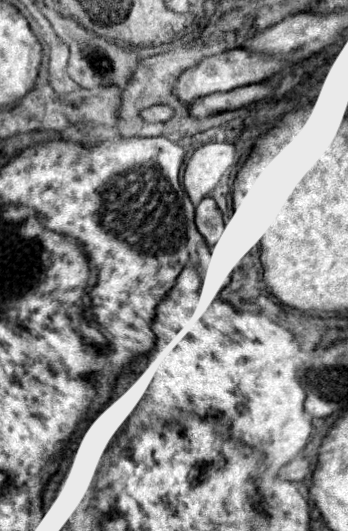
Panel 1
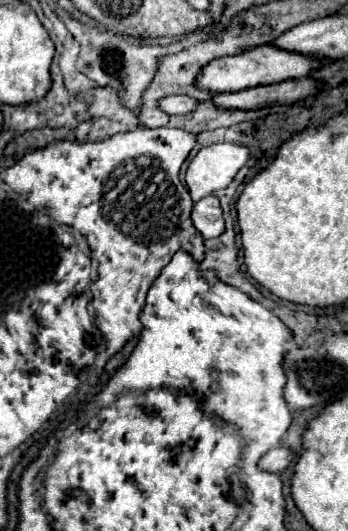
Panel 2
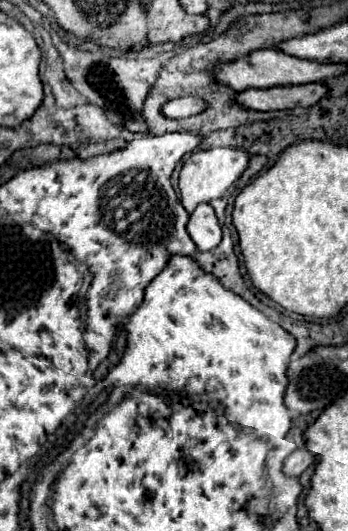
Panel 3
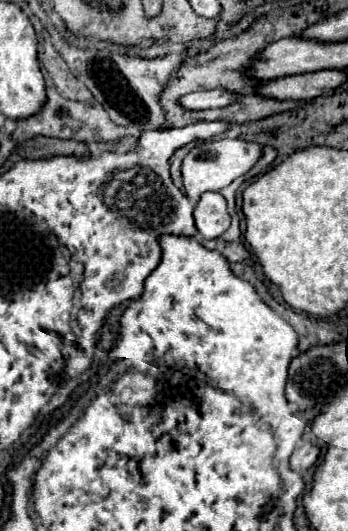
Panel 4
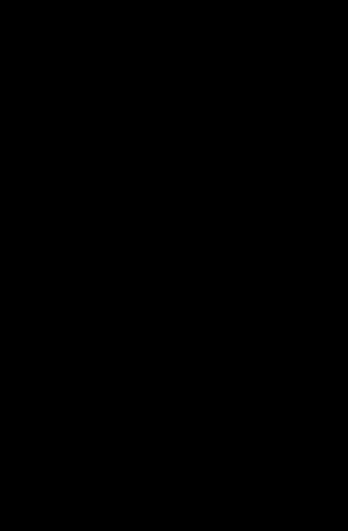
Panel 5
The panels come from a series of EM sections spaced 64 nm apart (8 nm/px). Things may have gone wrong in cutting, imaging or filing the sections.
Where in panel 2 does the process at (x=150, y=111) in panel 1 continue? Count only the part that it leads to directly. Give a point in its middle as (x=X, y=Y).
(x=171, y=105)

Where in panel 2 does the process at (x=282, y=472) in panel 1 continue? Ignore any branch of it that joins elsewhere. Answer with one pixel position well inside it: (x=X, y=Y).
(x=279, y=459)

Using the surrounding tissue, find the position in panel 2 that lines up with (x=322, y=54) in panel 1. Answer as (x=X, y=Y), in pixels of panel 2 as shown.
(x=339, y=60)

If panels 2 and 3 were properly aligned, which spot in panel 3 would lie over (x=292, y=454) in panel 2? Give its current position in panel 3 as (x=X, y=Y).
(x=302, y=460)

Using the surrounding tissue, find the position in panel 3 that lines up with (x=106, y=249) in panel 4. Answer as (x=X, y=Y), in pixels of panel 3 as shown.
(x=108, y=259)

